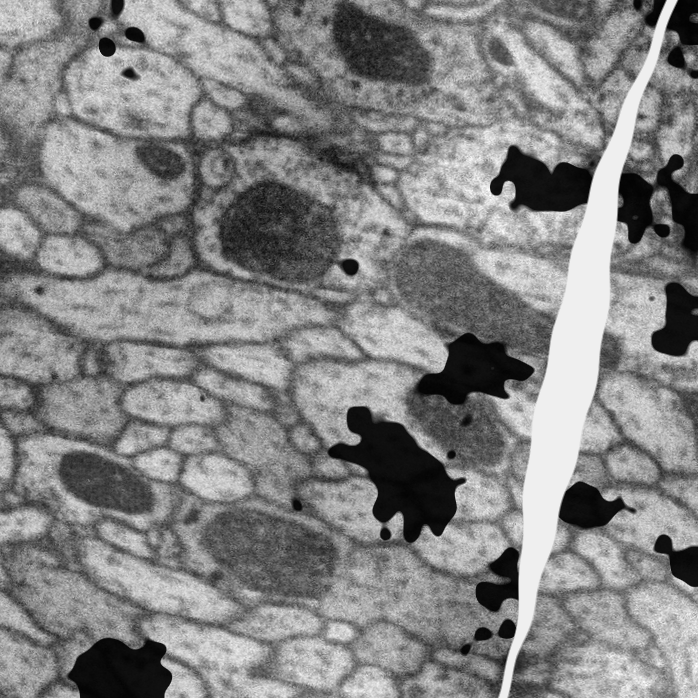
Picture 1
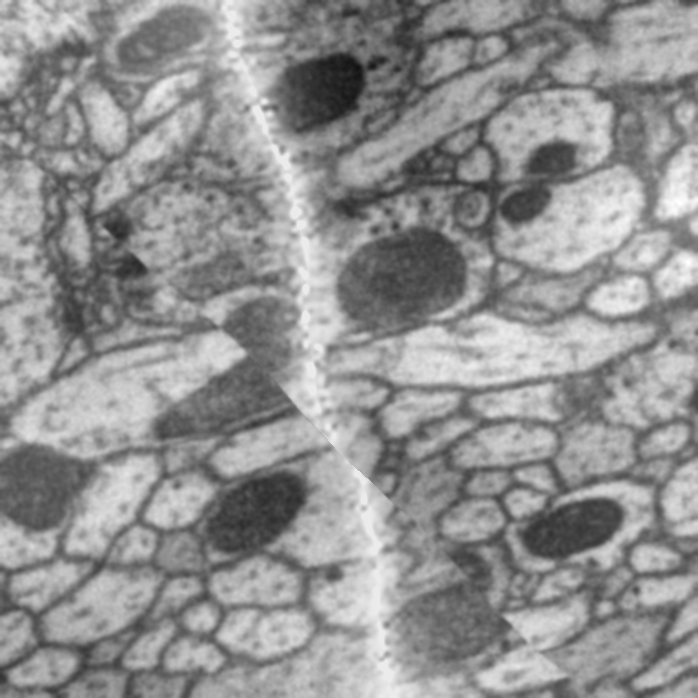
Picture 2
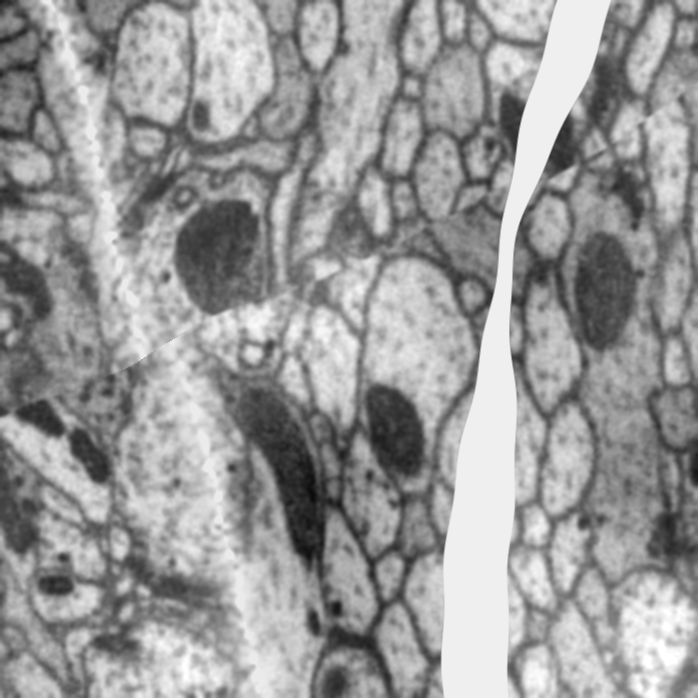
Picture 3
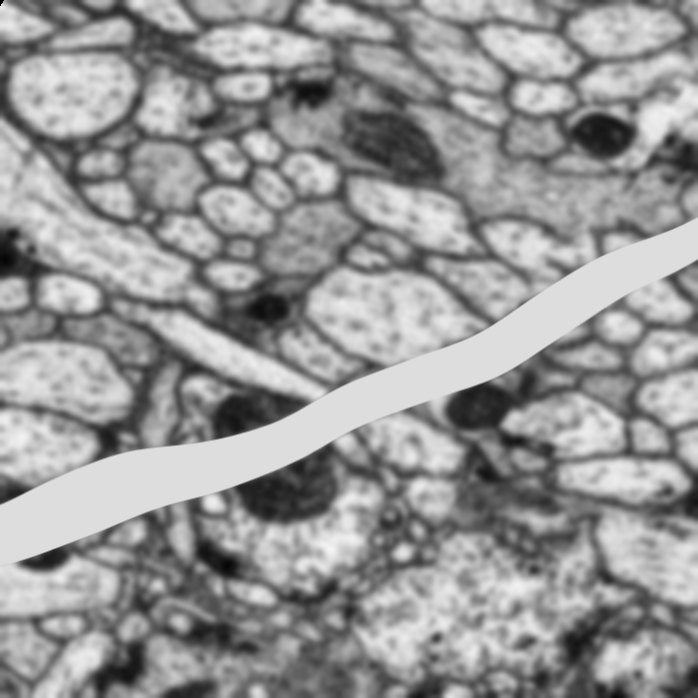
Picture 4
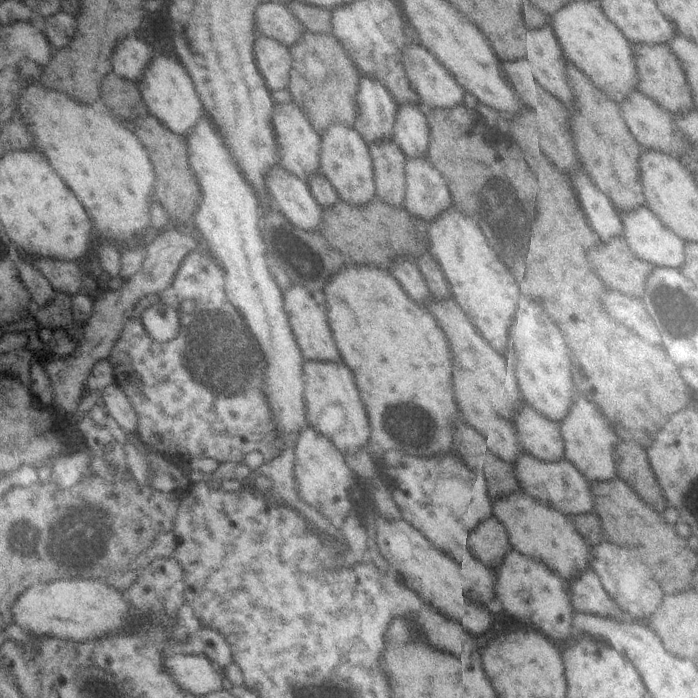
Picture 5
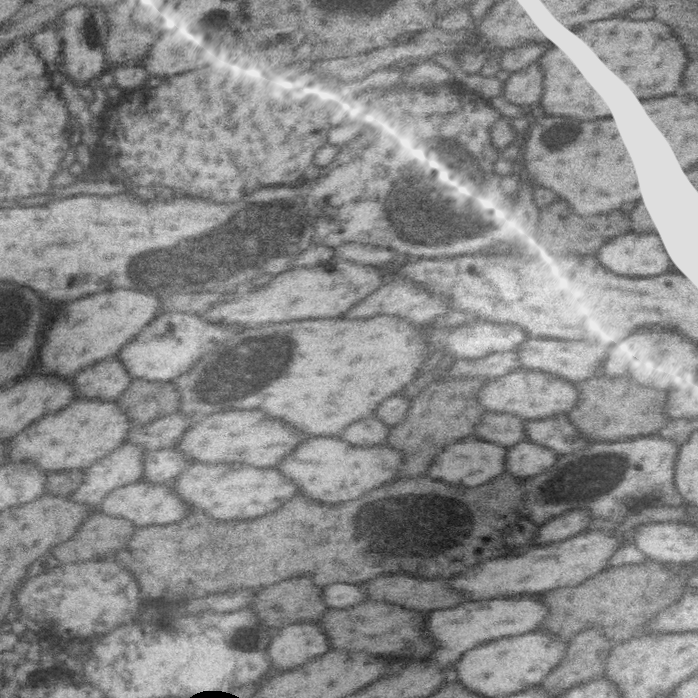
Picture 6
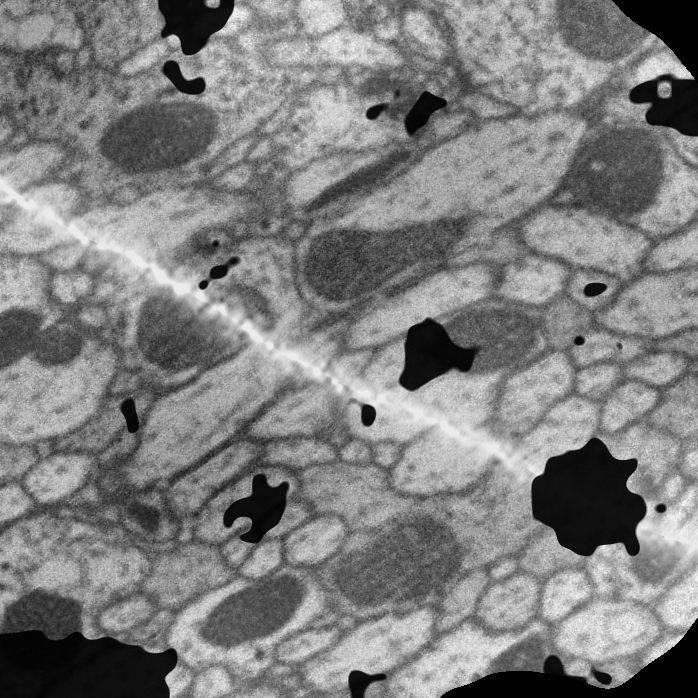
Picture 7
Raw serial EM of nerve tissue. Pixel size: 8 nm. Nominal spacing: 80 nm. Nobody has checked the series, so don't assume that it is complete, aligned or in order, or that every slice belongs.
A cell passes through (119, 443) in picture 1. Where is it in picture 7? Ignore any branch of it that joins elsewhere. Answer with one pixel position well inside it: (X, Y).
(234, 552)

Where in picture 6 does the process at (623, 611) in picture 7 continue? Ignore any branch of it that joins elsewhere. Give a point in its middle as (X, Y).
(339, 673)

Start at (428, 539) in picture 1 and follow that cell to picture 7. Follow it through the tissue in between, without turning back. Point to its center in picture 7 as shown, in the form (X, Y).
(563, 436)

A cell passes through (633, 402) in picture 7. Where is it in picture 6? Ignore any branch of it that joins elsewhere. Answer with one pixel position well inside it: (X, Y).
(145, 504)

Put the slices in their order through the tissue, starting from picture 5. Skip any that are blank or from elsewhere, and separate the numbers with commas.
5, 4, 3, 6, 1, 2, 7

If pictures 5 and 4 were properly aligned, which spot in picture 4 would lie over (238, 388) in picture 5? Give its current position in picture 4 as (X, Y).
(317, 494)

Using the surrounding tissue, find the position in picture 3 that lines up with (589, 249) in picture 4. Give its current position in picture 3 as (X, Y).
(559, 493)

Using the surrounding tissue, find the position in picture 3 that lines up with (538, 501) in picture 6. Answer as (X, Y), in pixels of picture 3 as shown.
(603, 177)

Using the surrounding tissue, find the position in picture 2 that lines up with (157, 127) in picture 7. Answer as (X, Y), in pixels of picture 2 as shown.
(300, 97)

